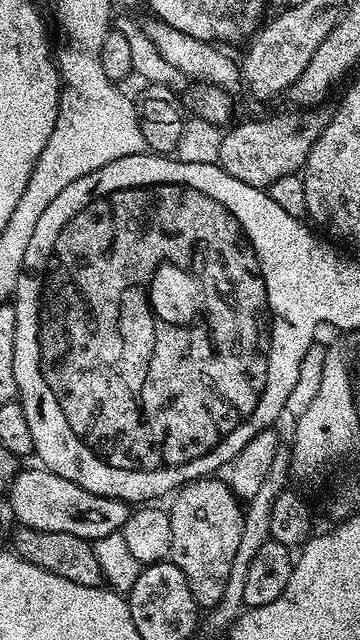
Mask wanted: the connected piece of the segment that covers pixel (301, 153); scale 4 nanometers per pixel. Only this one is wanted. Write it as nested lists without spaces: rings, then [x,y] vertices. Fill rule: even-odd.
[[[288,108],[281,114],[260,118],[257,122],[240,122],[233,130],[224,130],[222,149],[218,151],[219,165],[234,180],[250,184],[259,190],[267,190],[274,180],[282,176],[300,174],[305,169],[310,148],[326,128],[330,114],[324,108]]]

